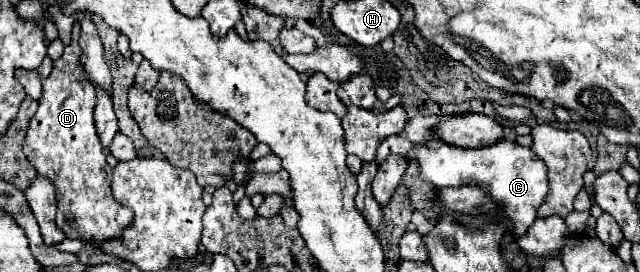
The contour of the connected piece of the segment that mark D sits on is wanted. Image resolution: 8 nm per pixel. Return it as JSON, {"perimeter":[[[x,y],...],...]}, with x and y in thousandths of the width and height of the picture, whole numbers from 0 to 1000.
{"perimeter":[[[114,92],[111,158],[98,202],[83,224],[80,276],[67,298],[67,349],[58,415],[45,445],[36,518],[36,563],[58,636],[86,680],[89,710],[89,835],[111,879],[139,886],[189,871],[189,842],[208,813],[208,776],[177,732],[173,614],[164,585],[164,548],[148,489],[148,320],[136,298],[123,232],[127,173],[120,158],[127,92]]]}

